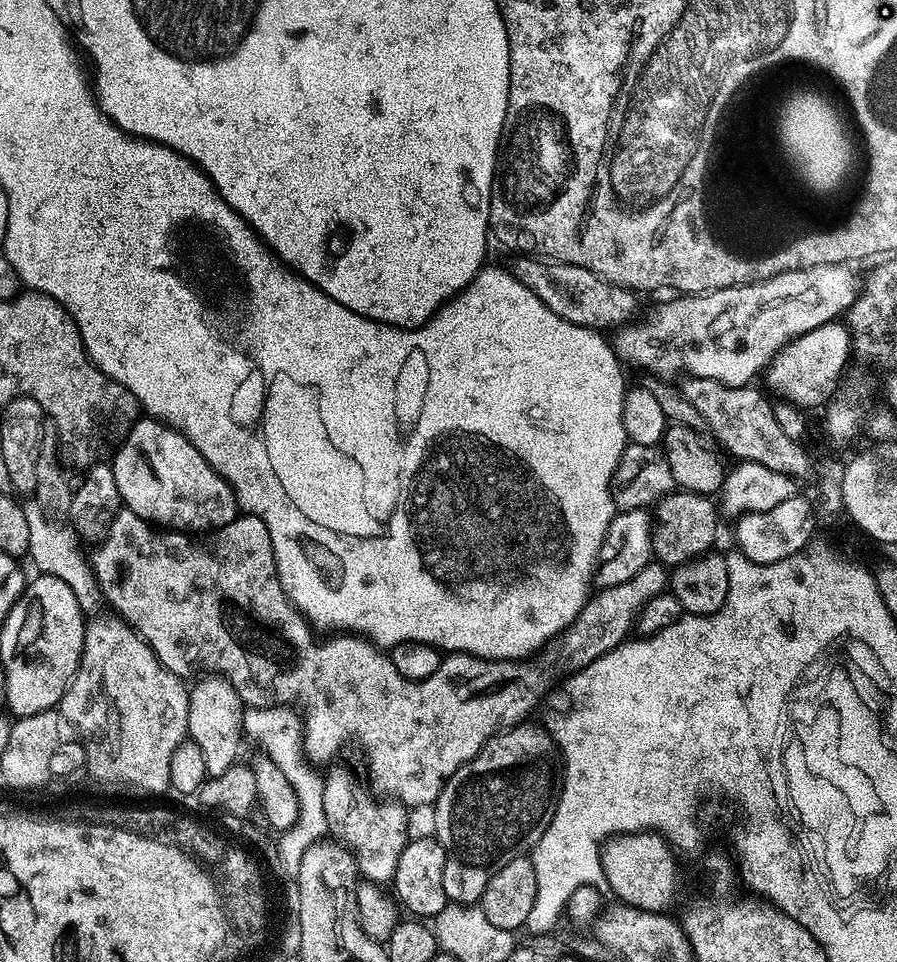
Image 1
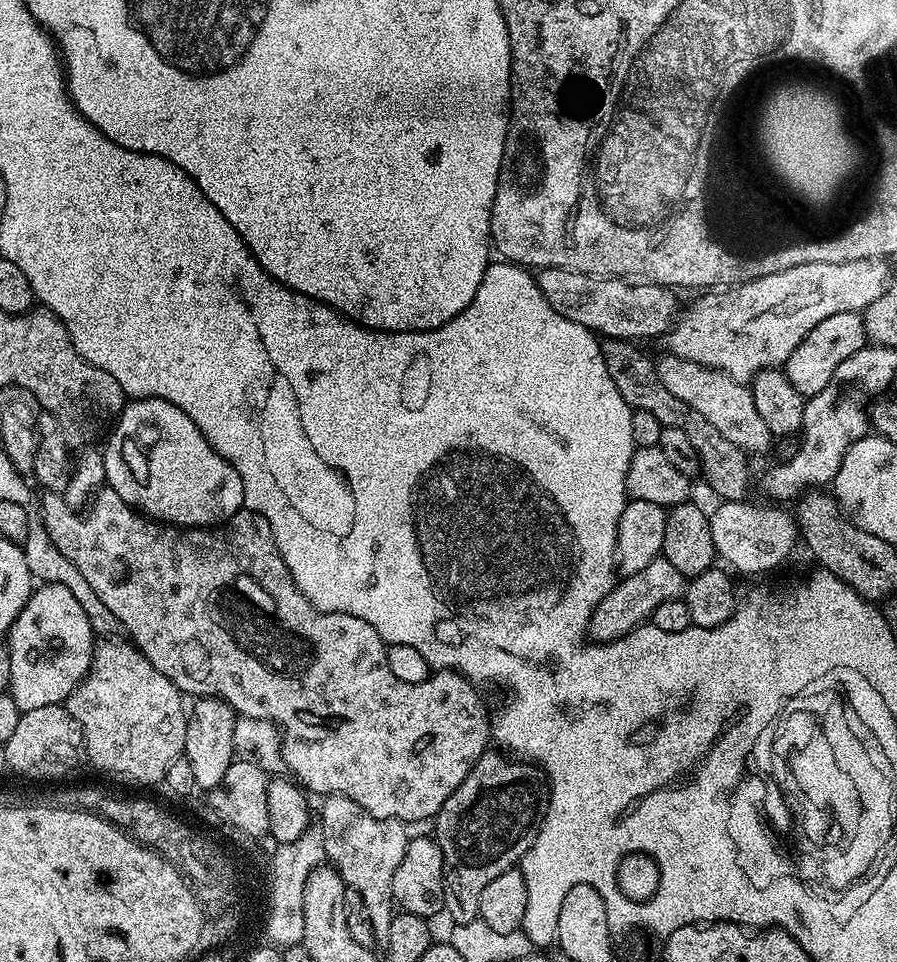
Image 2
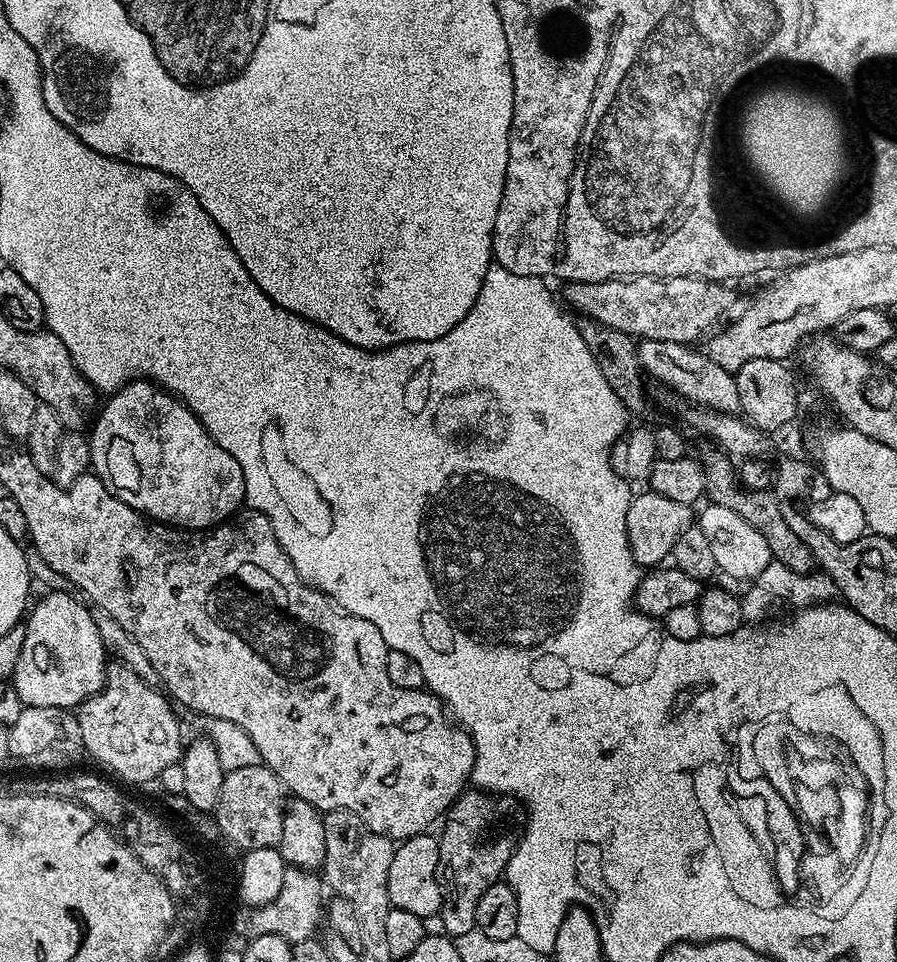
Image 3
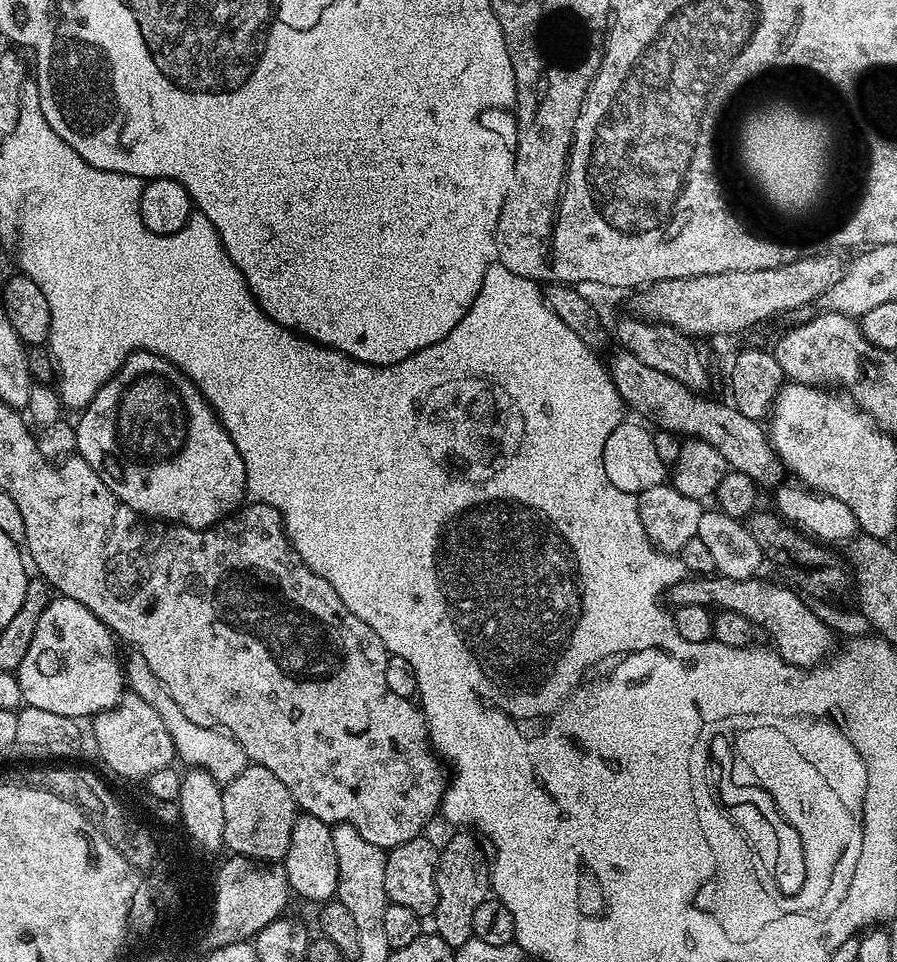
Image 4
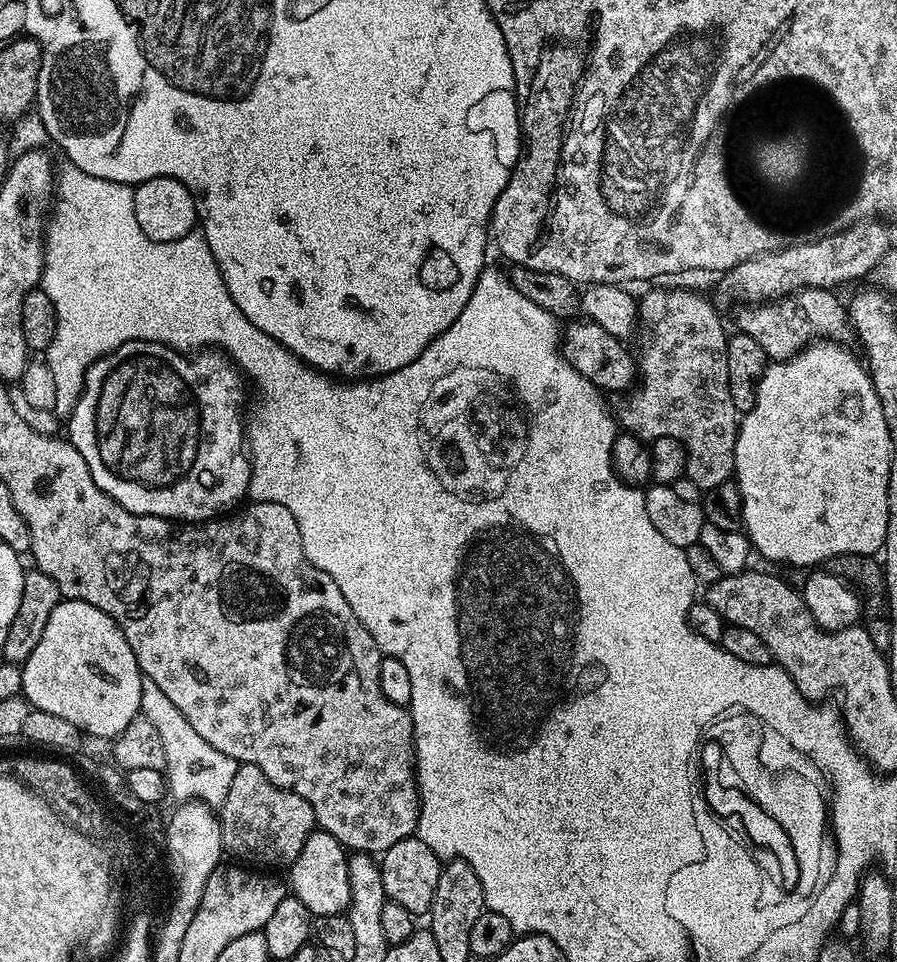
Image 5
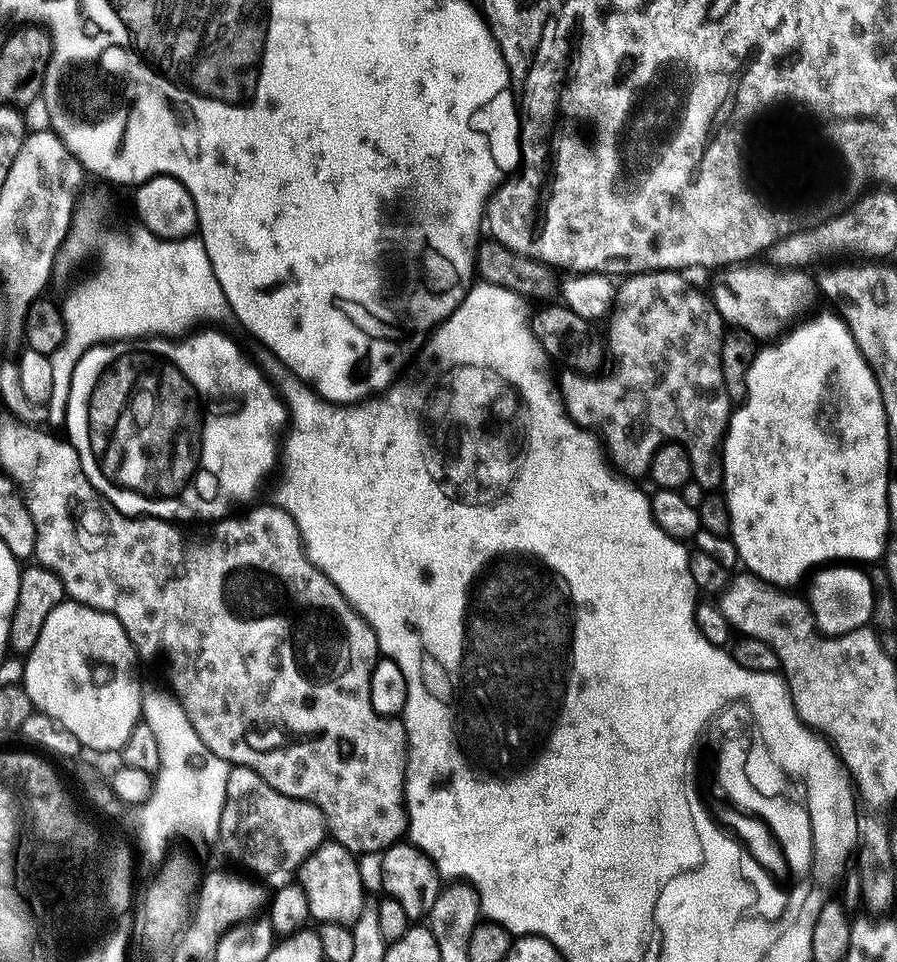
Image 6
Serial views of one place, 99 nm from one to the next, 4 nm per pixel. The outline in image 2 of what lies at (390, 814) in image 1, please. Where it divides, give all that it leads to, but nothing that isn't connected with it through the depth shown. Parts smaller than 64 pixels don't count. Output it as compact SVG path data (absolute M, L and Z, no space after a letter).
M345 796L323 797L320 808L319 831L324 834L324 854L327 863L335 868L342 878L345 889L351 890L362 898L362 906L374 930L375 943L382 946L386 934L390 934L390 922L394 915L392 898L392 879L402 854L410 839L405 825L398 820L379 820L371 816L358 802Z

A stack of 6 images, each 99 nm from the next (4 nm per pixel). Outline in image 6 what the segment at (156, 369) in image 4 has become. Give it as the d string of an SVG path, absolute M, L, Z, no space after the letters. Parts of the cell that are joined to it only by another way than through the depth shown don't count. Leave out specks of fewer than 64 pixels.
M196 330L196 331L193 331L193 332L192 332L192 333L191 333L191 334L188 334L188 335L185 335L185 336L184 336L184 337L183 337L183 338L137 338L137 339L135 339L135 340L133 340L133 341L131 341L131 342L105 342L105 343L103 343L103 344L97 344L97 345L96 345L96 347L94 347L94 348L91 348L91 350L89 350L89 351L88 351L88 352L87 352L87 353L86 353L86 354L82 354L82 358L81 358L81 359L80 359L80 360L79 360L79 361L78 361L78 362L77 362L77 363L76 363L76 369L75 369L75 370L74 370L74 374L73 374L73 375L72 375L72 381L71 381L71 382L69 382L69 383L68 383L68 384L67 384L67 386L66 386L66 392L68 392L68 409L66 409L66 410L65 410L65 412L64 412L64 420L65 420L65 422L66 422L66 423L68 423L68 433L66 433L66 436L67 436L67 439L68 439L68 440L69 440L69 441L70 441L70 443L71 443L71 446L72 446L72 448L73 448L73 449L74 449L74 451L76 451L76 453L77 453L77 454L78 454L78 458L79 458L79 459L80 459L80 461L81 461L81 462L82 462L82 470L83 470L83 471L84 471L84 473L85 473L85 474L86 474L86 478L87 478L87 479L88 479L88 481L89 481L89 482L91 482L91 484L92 484L92 489L93 489L93 490L94 490L94 491L96 491L96 492L99 492L99 493L100 493L100 495L101 495L101 496L103 496L103 497L104 497L104 499L105 499L105 501L107 501L107 503L108 503L108 504L109 504L109 505L111 505L111 507L114 507L114 508L117 508L117 510L118 510L118 511L120 511L120 513L121 513L121 514L122 514L122 515L124 515L124 516L134 516L134 517L137 517L137 518L139 518L139 517L142 517L142 516L155 516L155 517L156 517L156 519L157 519L157 520L167 520L167 521L169 521L169 522L181 522L181 521L180 521L180 520L208 520L208 521L207 521L207 522L215 522L215 521L217 521L217 520L219 520L219 519L221 519L221 518L224 518L224 517L227 517L227 516L228 516L228 515L229 515L229 513L231 513L231 512L228 512L228 511L230 511L230 510L231 510L231 508L232 508L232 507L234 507L234 506L235 506L235 504L244 504L244 503L246 503L246 502L247 502L247 500L248 500L248 499L250 499L250 498L251 498L251 496L252 496L252 495L254 495L254 494L255 494L255 492L256 492L256 491L258 491L258 490L259 490L259 488L260 488L260 483L262 483L262 482L263 482L263 480L264 480L264 479L266 479L266 478L267 478L267 476L268 476L268 471L270 471L270 470L271 470L271 468L272 468L272 467L274 467L274 466L275 466L275 464L276 464L276 439L278 439L278 438L279 438L279 436L280 436L280 431L282 431L282 430L283 430L283 428L284 428L284 422L285 422L285 426L286 426L286 421L287 421L287 420L288 420L288 419L289 419L289 416L290 416L290 408L289 408L289 406L288 406L288 404L287 404L287 403L285 403L285 401L284 401L284 400L283 400L283 399L282 399L282 396L281 396L281 393L280 393L280 392L279 392L279 391L278 391L278 388L275 388L275 386L274 386L274 385L272 385L272 384L271 384L271 382L270 382L270 381L268 381L268 380L267 380L267 378L266 378L266 377L264 377L264 376L263 376L263 374L262 374L262 373L260 373L260 368L259 368L259 366L258 366L258 365L256 365L256 364L255 364L255 362L254 362L254 361L252 361L252 360L251 360L251 358L250 358L250 357L248 357L248 356L247 356L247 354L246 354L246 353L244 353L244 352L243 352L243 350L242 350L242 349L240 349L240 348L239 348L239 346L238 346L238 345L236 345L236 344L235 344L235 342L234 342L234 341L232 341L232 340L231 340L231 338L230 338L230 337L228 337L228 336L227 336L227 334L226 334L226 333L224 333L224 332L200 332L200 331L202 331L202 330Z

